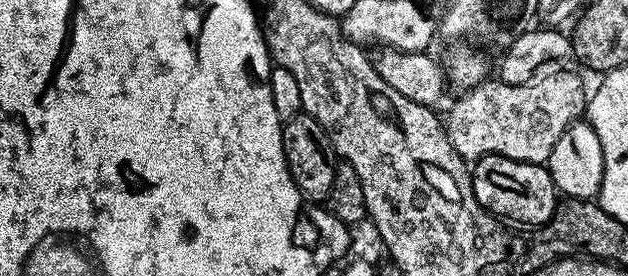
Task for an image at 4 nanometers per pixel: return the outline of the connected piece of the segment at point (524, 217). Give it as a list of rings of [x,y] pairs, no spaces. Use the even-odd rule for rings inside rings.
[[[483,156],[472,165],[473,193],[486,212],[525,226],[546,224],[559,203],[559,193],[545,164],[528,164],[506,156]]]

